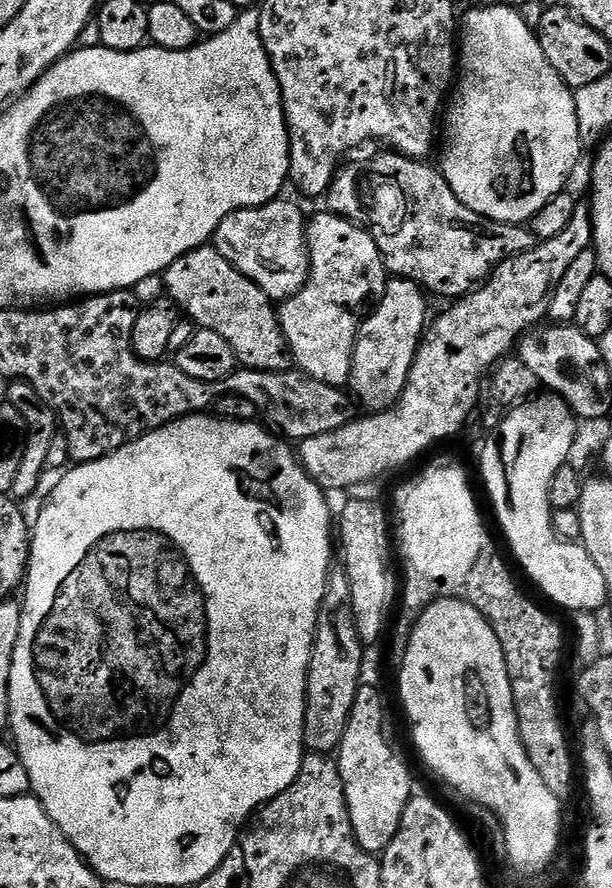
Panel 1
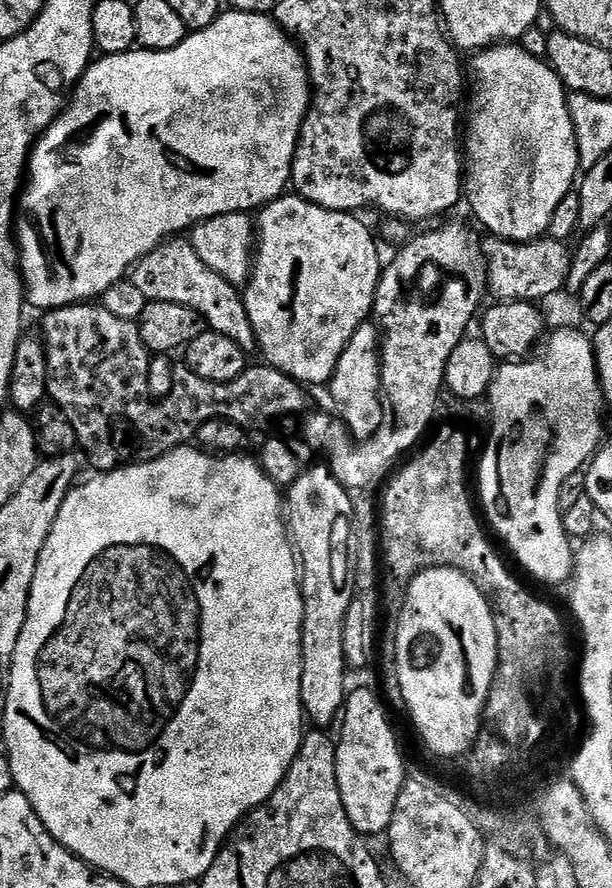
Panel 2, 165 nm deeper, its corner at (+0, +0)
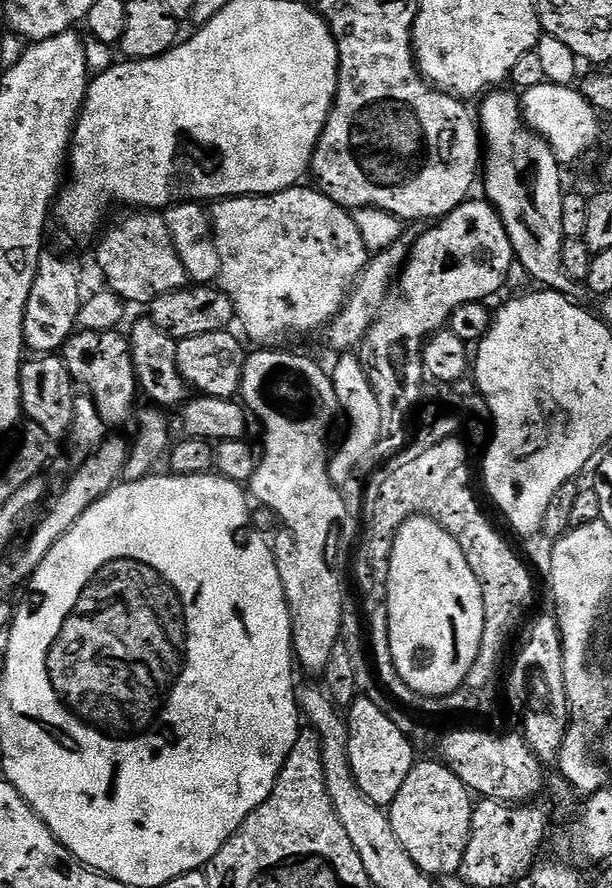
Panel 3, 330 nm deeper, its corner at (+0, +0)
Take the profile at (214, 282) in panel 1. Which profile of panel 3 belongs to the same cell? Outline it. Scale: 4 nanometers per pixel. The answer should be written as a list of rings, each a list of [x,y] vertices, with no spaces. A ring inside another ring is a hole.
[[[140,210],[135,214],[103,233],[104,241],[96,252],[96,260],[104,271],[104,280],[108,283],[105,285],[117,292],[121,300],[129,305],[148,306],[162,294],[189,287],[190,277],[163,215],[156,210]]]

